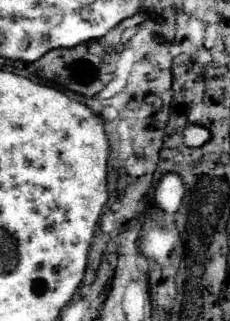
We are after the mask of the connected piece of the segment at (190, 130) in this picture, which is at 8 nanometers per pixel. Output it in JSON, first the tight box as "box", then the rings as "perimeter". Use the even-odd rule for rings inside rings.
{"box":[184,125,212,148],"perimeter":[[[188,125],[184,129],[184,145],[196,148],[206,145],[212,139],[212,131],[204,125]]]}

